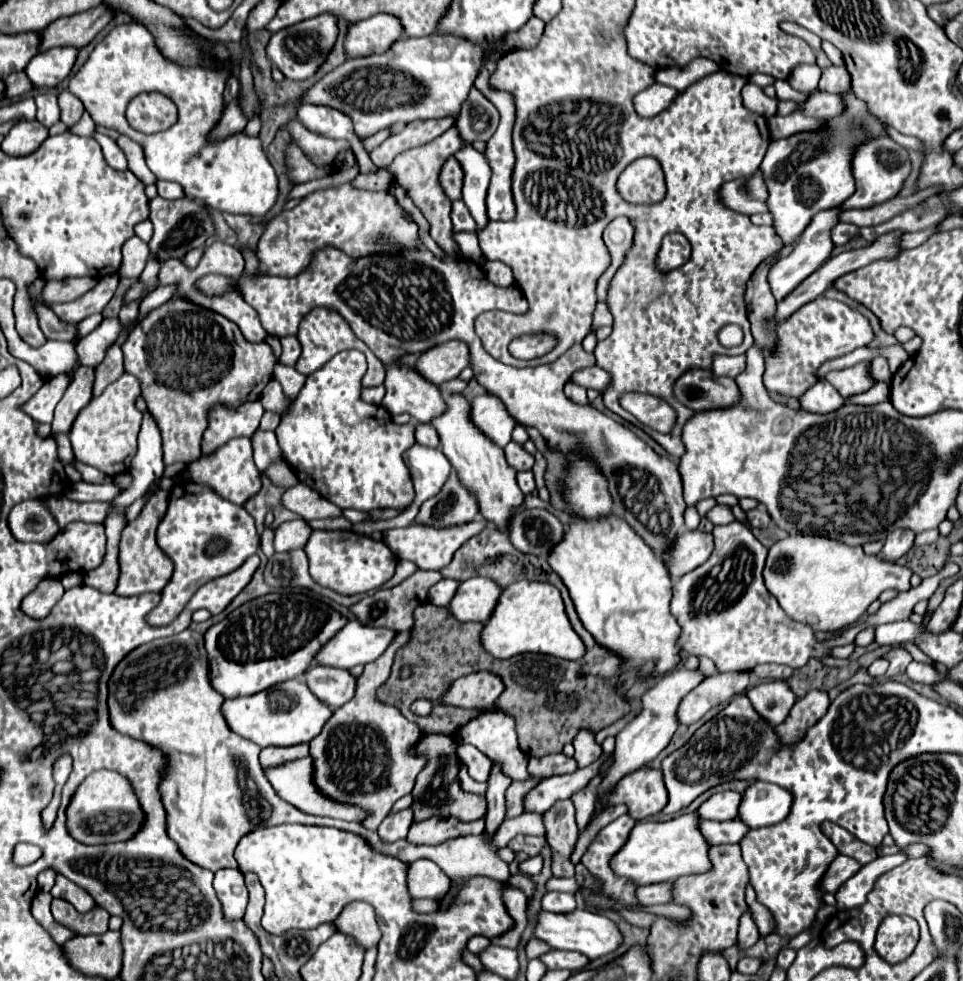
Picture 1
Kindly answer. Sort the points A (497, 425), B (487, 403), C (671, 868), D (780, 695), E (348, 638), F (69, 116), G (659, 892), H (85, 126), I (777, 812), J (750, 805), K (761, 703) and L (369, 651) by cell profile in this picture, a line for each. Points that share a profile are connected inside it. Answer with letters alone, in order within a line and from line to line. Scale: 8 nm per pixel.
A B
C
D K
E L
F
G
H
I J

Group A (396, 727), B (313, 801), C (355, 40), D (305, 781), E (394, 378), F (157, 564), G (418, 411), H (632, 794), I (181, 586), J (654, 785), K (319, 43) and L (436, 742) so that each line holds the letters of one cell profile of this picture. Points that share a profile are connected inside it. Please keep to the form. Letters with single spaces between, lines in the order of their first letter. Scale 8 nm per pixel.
A
B D
C
E G
F
H J
I
K
L

